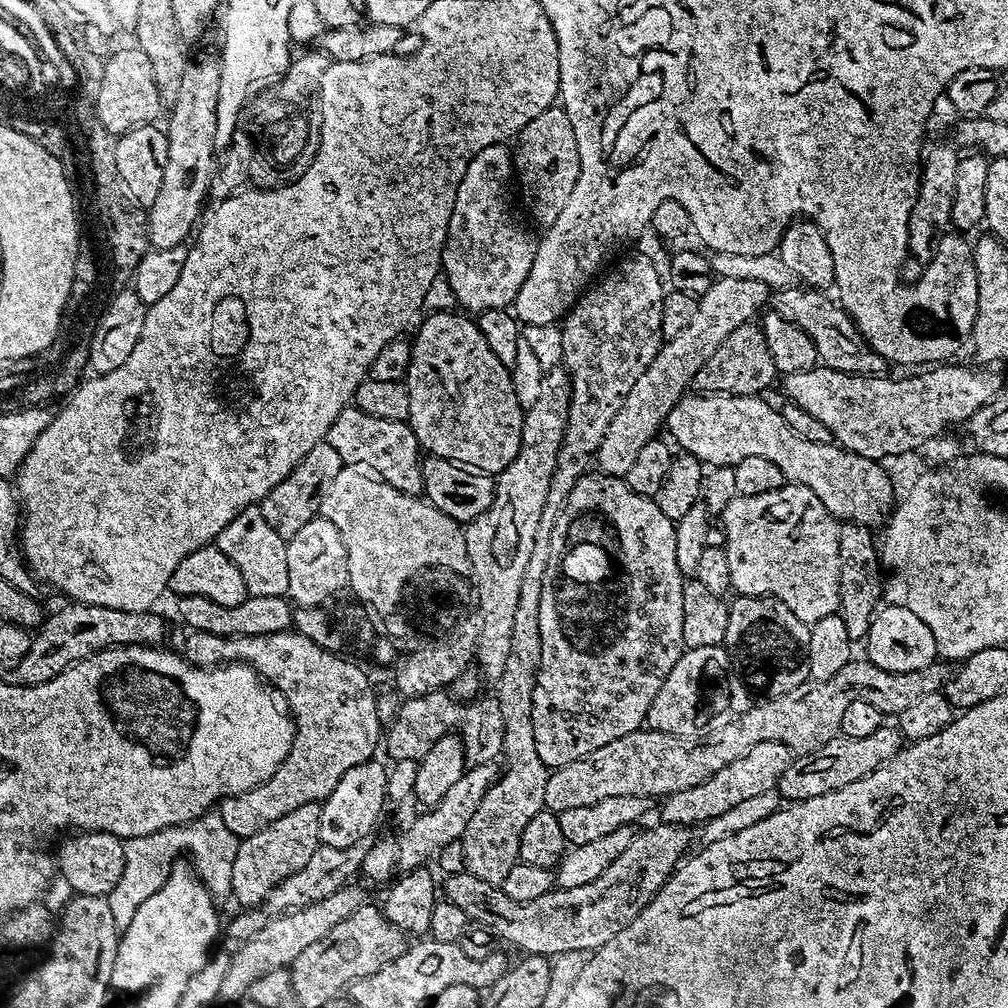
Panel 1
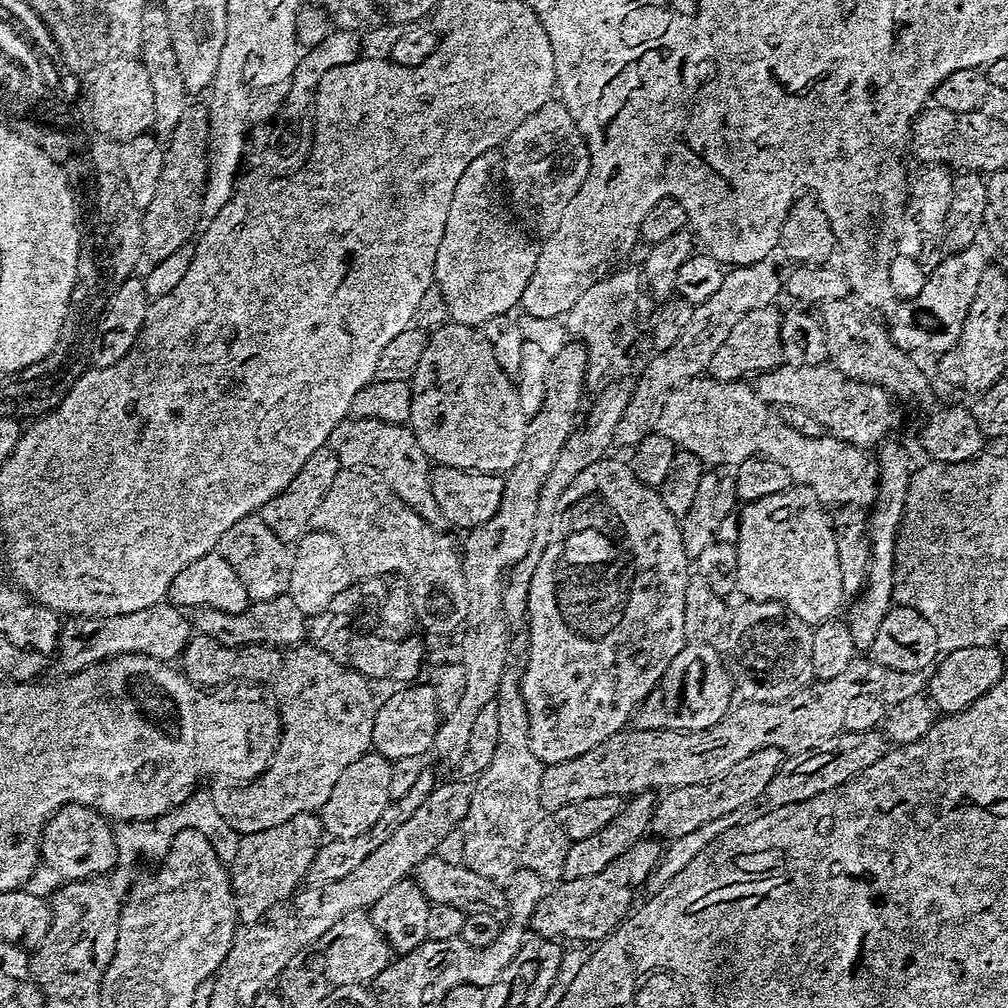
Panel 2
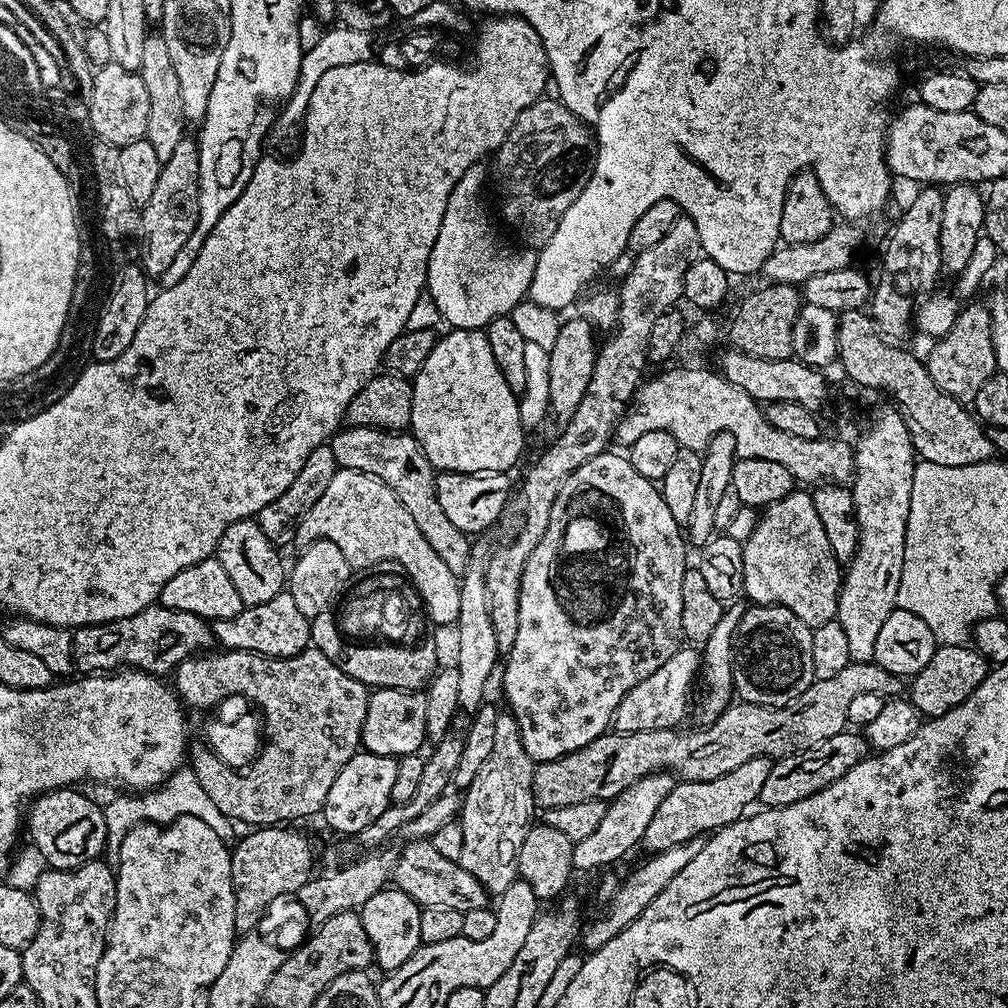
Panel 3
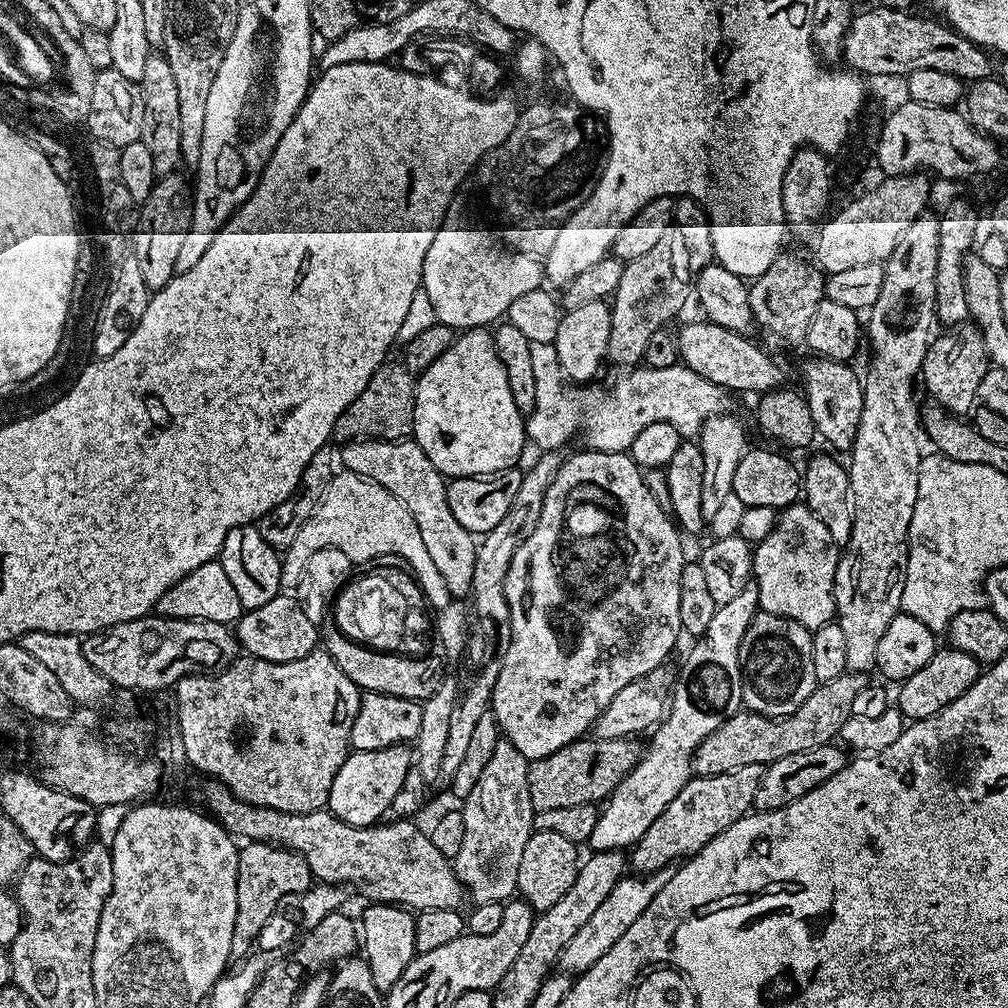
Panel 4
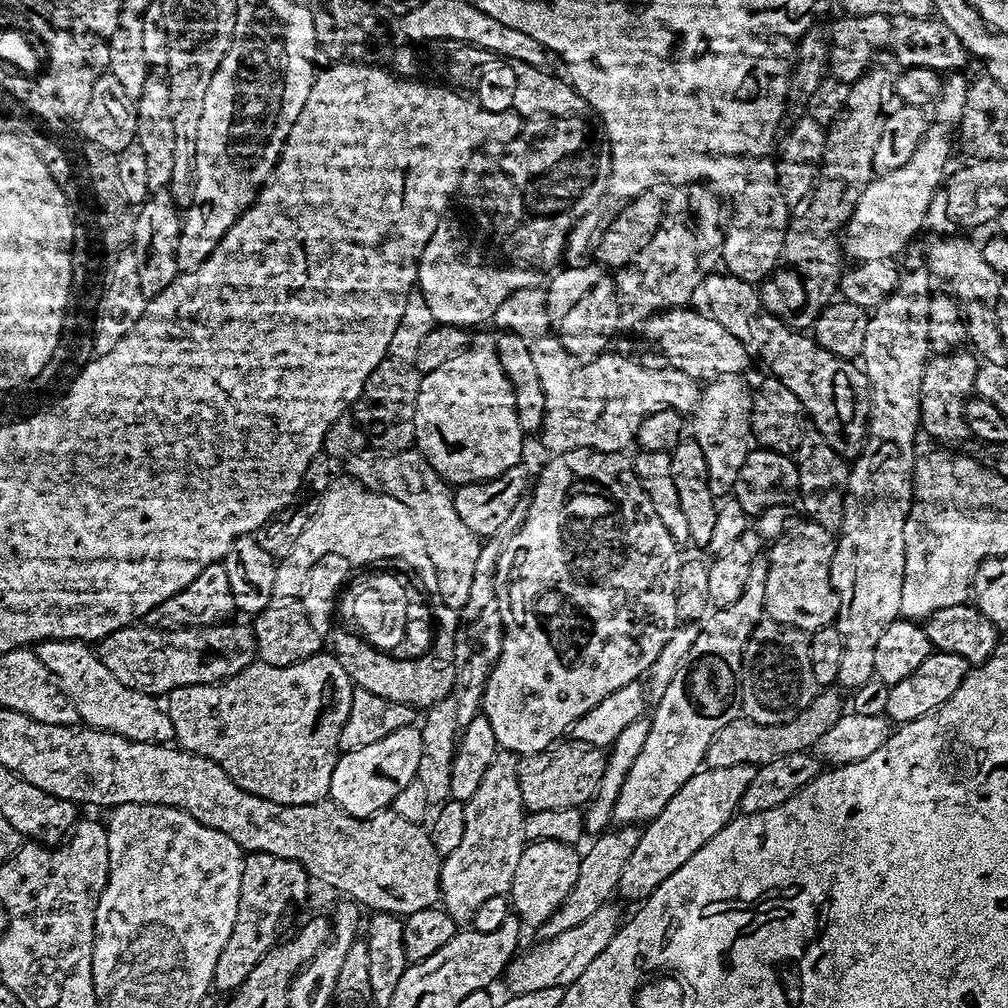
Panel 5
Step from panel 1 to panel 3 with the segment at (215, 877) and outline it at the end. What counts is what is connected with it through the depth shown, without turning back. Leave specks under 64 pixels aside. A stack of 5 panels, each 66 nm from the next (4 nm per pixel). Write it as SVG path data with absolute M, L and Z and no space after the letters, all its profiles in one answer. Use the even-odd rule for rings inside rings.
M191 766L177 768L164 785L147 794L128 794L125 800L112 800L109 804L105 803L103 809L109 837L116 842L123 840L124 835L141 822L155 822L163 826L172 823L180 816L202 818L202 822L209 824L218 834L218 838L226 842L231 841L232 828L234 828L233 821L229 820L226 814L222 814L222 810L214 806L210 794L202 790L202 782L198 782Z

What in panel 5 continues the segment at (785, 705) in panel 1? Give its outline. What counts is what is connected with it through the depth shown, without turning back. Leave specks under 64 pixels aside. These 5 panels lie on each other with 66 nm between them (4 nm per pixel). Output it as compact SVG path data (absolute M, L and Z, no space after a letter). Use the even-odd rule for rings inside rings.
M828 686L817 691L812 698L812 704L806 710L799 712L790 722L781 724L759 724L747 718L732 720L710 742L704 755L704 764L709 768L722 766L742 766L750 764L759 766L775 760L783 760L786 754L805 751L819 736L824 734L838 718L845 715L846 700L835 687ZM579 742L564 743L557 743L544 752L523 757L519 761L518 790L528 812L580 808L599 793L606 759L605 749Z

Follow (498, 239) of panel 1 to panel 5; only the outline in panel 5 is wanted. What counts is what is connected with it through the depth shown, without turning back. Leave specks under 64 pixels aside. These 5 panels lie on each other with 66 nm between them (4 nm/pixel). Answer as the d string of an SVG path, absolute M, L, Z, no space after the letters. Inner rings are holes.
M451 218L440 220L438 230L434 230L434 234L430 234L430 242L426 242L426 250L422 250L416 275L419 291L423 292L426 298L426 306L430 306L433 321L436 324L457 324L459 328L471 329L472 324L484 324L487 320L489 323L495 317L498 306L502 306L502 302L506 302L506 298L510 298L514 290L541 287L542 276L536 269L520 266L505 267L495 268L494 265L487 264L480 257L479 250L468 241L468 236L458 221Z

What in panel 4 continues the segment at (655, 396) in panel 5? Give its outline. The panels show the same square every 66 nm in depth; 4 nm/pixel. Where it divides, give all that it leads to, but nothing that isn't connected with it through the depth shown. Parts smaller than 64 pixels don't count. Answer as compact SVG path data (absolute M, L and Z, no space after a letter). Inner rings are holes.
M532 344L530 346L530 362L534 366L534 410L526 418L526 436L540 447L541 453L555 452L563 449L563 444L571 442L575 436L581 436L589 449L597 452L628 452L634 438L650 422L670 422L674 430L682 438L699 437L704 423L712 416L719 416L728 404L729 389L720 388L714 382L702 378L702 374L694 374L694 370L677 362L674 366L666 366L666 370L654 370L637 366L625 371L621 380L616 380L612 388L603 388L600 382L592 382L587 386L573 386L566 382L566 377L560 370L556 347L551 344Z

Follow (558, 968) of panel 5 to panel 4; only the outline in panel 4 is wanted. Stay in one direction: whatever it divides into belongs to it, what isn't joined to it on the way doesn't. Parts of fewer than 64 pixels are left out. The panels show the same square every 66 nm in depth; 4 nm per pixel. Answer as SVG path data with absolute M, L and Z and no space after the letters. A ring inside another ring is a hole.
M666 867L656 872L628 874L621 878L614 890L610 890L606 902L594 910L590 922L586 922L586 926L582 926L582 930L578 930L570 942L566 942L558 961L559 971L564 974L579 974L590 970L590 966L594 966L594 962L598 962L598 958L602 958L602 954L606 954L606 950L610 950L610 946L614 946L614 942L618 942L618 938L622 938L622 934L626 934L634 922L638 922L642 910L654 902L654 894L658 894L658 890L670 882L672 873L673 869Z

